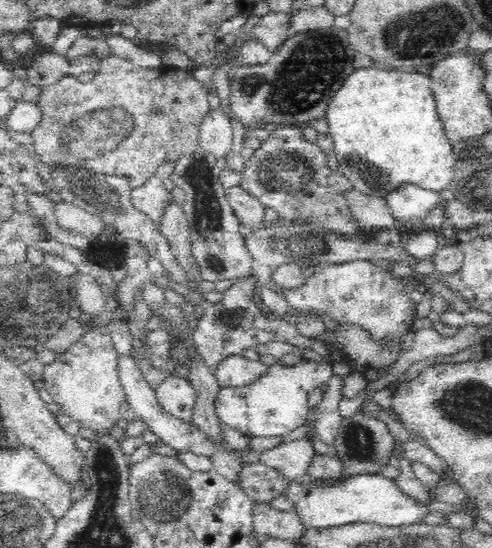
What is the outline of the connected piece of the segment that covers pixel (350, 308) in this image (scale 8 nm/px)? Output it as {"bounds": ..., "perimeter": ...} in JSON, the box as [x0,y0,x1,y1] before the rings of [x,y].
{"bounds":[283,260,415,340],"perimeter":[[[370,260],[316,266],[306,285],[294,291],[283,291],[284,298],[304,314],[326,315],[340,324],[364,326],[374,340],[400,337],[415,327],[415,303],[404,292],[404,285],[388,270],[374,266]]]}

